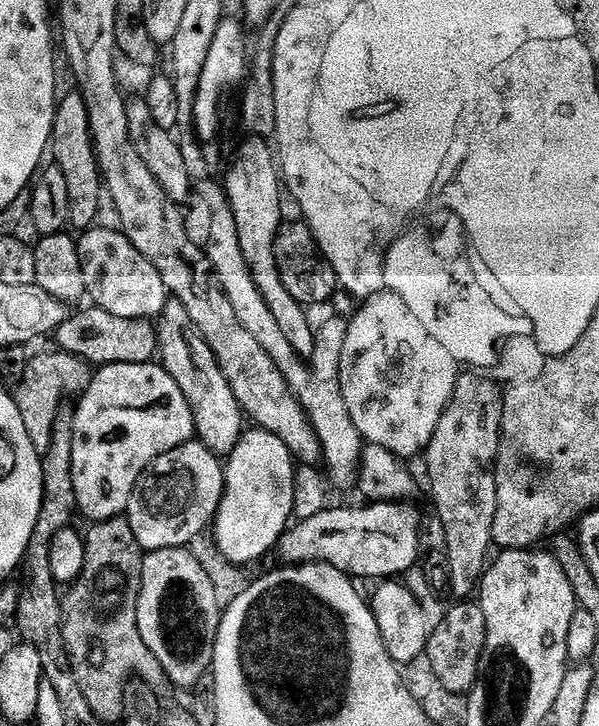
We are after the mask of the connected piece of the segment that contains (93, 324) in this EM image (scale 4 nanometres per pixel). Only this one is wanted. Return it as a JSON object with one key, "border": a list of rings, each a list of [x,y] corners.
{"border":[[[88,306],[85,312],[69,315],[54,333],[55,347],[85,365],[105,364],[147,364],[157,355],[156,325],[152,320],[142,318],[118,318],[95,306]]]}

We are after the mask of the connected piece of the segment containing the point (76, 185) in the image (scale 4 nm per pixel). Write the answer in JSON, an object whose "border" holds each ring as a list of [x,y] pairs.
{"border":[[[72,90],[69,96],[59,97],[54,126],[52,127],[52,142],[50,156],[53,156],[54,166],[62,170],[62,178],[66,178],[66,194],[68,195],[68,224],[71,227],[87,230],[97,223],[96,215],[100,212],[100,192],[102,196],[102,173],[96,158],[96,145],[90,130],[90,114],[86,110],[86,102],[79,91]]]}

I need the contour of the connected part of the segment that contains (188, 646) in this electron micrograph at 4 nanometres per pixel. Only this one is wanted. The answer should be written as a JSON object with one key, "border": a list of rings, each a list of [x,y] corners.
{"border":[[[167,548],[145,555],[138,598],[138,630],[150,654],[158,658],[169,685],[177,684],[180,688],[192,688],[203,676],[205,679],[209,675],[221,615],[222,609],[214,598],[214,585],[188,548]]]}

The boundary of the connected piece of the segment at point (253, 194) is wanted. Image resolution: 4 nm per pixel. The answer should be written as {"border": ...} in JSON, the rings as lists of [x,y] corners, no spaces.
{"border":[[[250,136],[237,150],[234,160],[226,174],[222,187],[227,194],[228,205],[237,223],[238,242],[241,243],[242,256],[254,278],[255,288],[262,294],[263,301],[278,325],[278,330],[293,346],[301,359],[311,359],[315,350],[315,329],[308,322],[305,307],[292,298],[282,286],[278,274],[277,259],[274,258],[274,242],[280,230],[282,217],[282,182],[271,143],[265,137]]]}

